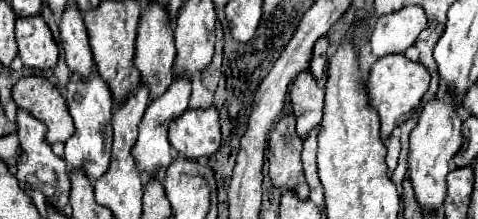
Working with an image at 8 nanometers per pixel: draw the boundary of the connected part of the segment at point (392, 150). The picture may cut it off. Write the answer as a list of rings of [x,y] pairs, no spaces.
[[[389,136],[389,138],[385,140],[385,148],[387,148],[387,158],[385,158],[385,162],[387,162],[387,170],[389,170],[389,174],[391,174],[391,172],[395,170],[395,166],[397,166],[397,158],[399,158],[399,150],[401,150],[399,138]]]

